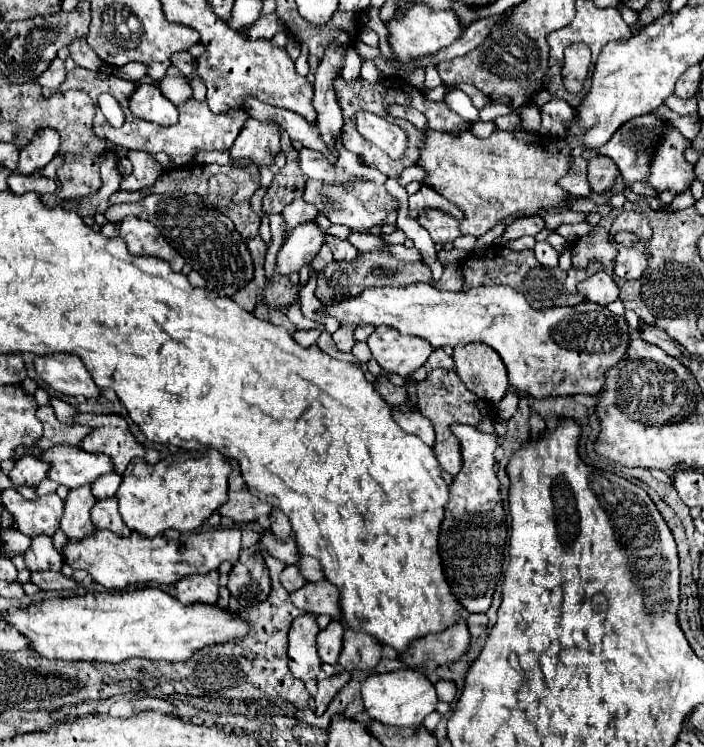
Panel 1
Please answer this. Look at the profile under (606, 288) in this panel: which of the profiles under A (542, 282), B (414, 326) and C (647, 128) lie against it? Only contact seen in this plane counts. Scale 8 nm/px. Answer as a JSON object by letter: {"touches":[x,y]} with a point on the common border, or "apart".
{"A":{"touches":[579,293]},"B":{"touches":[595,303]},"C":"apart"}

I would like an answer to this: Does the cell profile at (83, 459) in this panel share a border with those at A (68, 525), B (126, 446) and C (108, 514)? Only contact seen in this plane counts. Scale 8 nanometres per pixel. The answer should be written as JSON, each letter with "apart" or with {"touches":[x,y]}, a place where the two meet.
{"A":{"touches":[79,486]},"B":{"touches":[99,452]},"C":"apart"}

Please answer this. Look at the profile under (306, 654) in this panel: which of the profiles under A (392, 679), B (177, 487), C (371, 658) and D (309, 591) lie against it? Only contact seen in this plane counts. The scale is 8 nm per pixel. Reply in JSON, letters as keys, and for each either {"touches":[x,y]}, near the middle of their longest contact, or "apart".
{"A":"apart","B":"apart","C":"apart","D":{"touches":[310,612]}}

